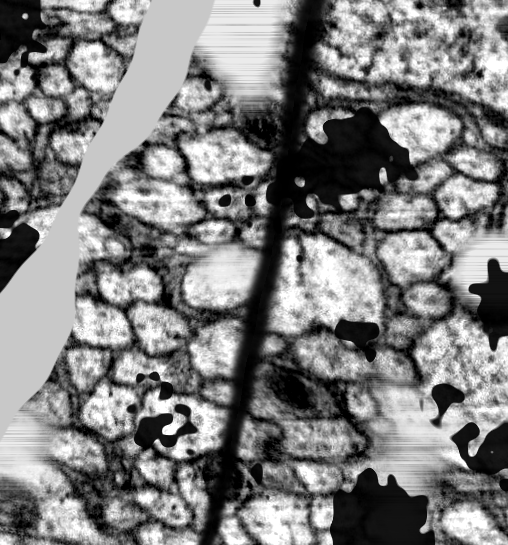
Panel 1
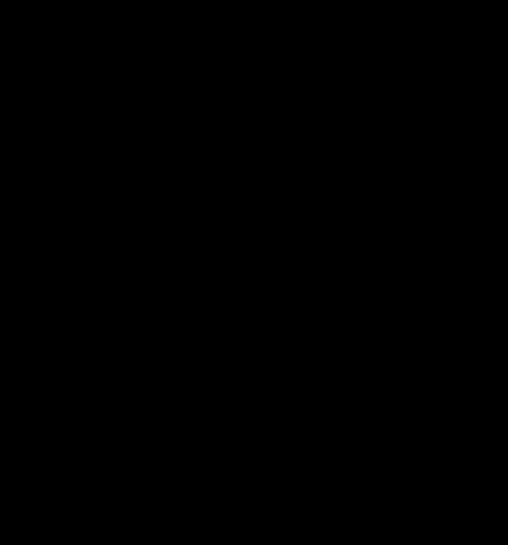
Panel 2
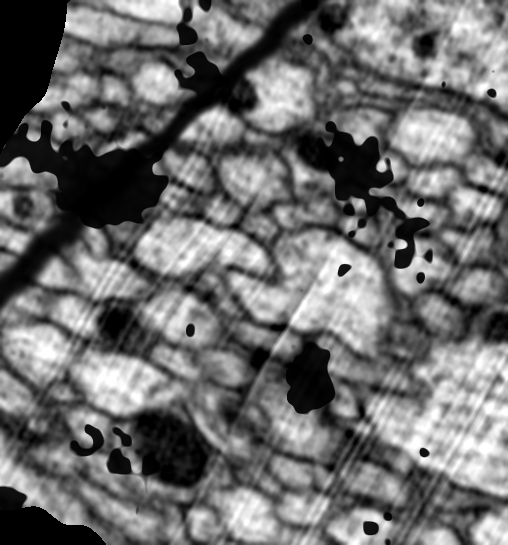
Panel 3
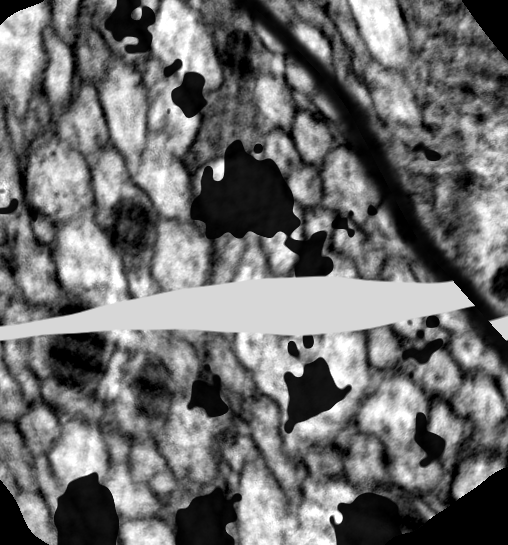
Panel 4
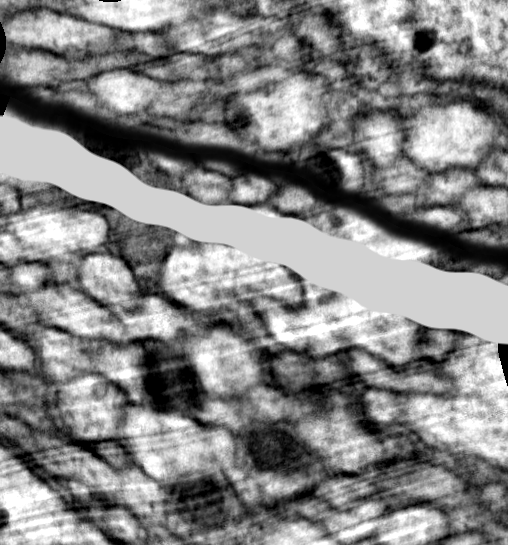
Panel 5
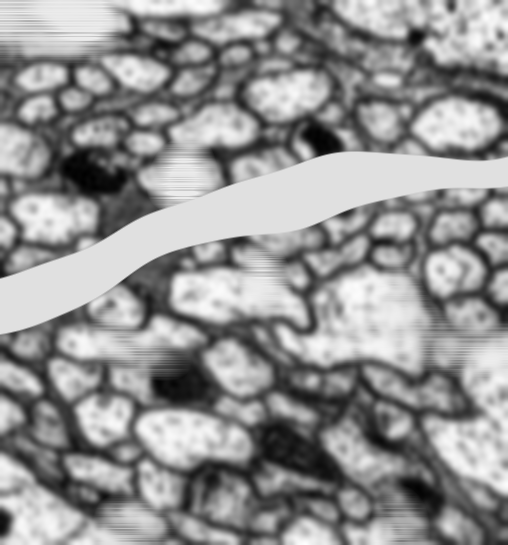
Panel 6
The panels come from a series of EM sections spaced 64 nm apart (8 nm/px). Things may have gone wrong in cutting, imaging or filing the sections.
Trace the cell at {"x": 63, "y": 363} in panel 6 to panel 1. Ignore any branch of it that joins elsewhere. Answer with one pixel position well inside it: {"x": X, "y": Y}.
{"x": 86, "y": 368}

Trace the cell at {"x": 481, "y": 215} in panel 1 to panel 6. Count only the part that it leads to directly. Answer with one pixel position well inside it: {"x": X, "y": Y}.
{"x": 503, "y": 248}

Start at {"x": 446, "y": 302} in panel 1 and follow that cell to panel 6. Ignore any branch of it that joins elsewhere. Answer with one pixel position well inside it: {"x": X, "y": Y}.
{"x": 470, "y": 316}

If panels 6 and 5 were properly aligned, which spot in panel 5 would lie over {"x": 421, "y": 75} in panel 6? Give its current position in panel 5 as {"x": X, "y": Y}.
{"x": 427, "y": 83}

